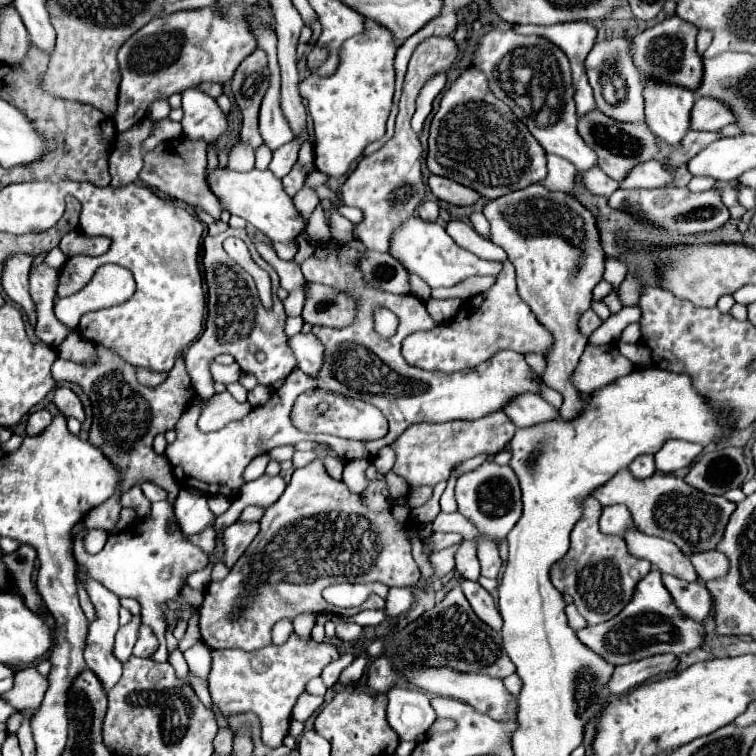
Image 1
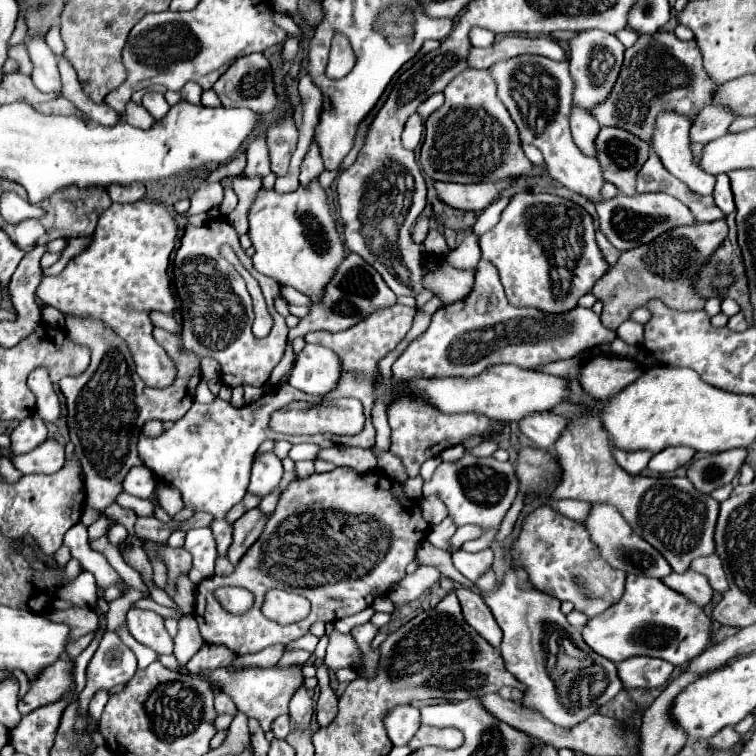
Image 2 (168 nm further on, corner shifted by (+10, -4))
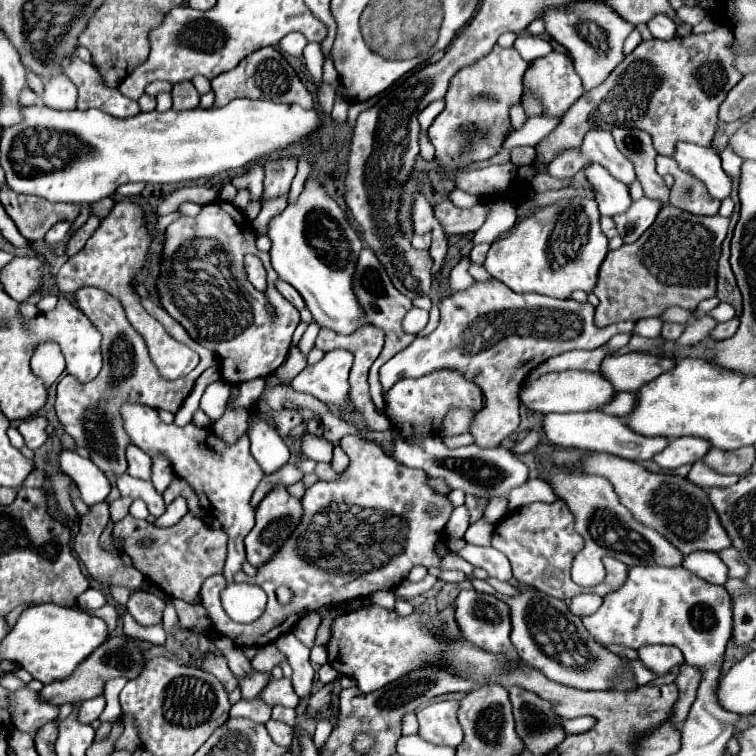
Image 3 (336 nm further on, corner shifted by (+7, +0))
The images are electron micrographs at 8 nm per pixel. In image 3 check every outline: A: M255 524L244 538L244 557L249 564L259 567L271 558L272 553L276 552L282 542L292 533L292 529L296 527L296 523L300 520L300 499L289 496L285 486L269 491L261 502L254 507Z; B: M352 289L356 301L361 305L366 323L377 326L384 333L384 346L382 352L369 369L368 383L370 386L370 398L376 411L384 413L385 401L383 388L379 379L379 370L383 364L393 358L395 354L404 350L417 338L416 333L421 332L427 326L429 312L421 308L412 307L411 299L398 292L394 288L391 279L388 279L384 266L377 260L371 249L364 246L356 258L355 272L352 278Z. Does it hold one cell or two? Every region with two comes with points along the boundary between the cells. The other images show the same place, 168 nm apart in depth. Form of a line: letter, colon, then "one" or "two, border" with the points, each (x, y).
A: one
B: two, border (411, 306), (401, 320), (401, 327), (406, 332), (415, 333)

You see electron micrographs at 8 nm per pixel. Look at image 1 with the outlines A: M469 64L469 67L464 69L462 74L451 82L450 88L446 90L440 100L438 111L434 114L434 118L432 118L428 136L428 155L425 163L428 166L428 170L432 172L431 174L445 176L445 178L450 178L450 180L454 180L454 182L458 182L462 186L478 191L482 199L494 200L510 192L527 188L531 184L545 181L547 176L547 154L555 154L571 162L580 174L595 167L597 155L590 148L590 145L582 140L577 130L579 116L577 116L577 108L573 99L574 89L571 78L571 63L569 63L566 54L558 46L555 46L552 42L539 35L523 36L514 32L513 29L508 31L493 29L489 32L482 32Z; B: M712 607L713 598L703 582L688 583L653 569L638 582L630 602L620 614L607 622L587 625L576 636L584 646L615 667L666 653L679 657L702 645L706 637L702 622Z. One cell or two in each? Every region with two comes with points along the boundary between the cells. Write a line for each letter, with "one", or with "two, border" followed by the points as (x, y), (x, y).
A: two, border (468, 68), (478, 69), (485, 76), (488, 87), (527, 128), (547, 153)
B: two, border (661, 573), (661, 583), (673, 603), (684, 615), (701, 623)

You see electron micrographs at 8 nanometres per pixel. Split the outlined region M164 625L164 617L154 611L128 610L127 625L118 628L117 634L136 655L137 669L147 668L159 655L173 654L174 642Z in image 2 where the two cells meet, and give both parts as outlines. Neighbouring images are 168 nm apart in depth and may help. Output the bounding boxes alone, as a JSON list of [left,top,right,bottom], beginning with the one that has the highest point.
[[127,607,174,655],[117,625,159,669]]

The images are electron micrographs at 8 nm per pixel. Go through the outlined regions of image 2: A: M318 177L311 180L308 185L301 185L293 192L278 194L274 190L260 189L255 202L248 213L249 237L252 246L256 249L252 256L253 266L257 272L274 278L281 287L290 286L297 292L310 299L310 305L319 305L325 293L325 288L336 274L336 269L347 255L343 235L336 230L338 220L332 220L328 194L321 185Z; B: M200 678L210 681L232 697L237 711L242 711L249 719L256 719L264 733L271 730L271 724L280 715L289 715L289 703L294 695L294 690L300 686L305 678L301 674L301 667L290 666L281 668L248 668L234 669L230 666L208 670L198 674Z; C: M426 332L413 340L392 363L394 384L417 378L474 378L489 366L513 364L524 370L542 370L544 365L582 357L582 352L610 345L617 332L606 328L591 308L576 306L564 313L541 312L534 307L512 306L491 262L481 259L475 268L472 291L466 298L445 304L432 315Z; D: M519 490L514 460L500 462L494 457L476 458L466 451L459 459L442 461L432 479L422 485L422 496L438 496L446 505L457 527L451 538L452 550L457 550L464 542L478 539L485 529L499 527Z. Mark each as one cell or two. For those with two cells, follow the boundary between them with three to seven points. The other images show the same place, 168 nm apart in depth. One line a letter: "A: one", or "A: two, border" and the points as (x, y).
A: one
B: one
C: one
D: two, border (457, 527), (471, 523), (477, 524), (484, 529)

